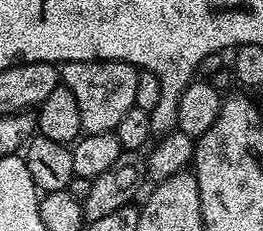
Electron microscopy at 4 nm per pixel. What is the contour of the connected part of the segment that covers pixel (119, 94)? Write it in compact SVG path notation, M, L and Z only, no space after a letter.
M67 61L60 66L59 81L66 85L79 103L79 119L85 133L112 133L119 119L135 108L136 65L122 61Z

